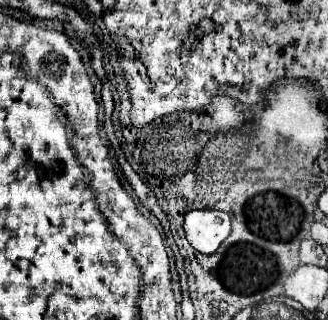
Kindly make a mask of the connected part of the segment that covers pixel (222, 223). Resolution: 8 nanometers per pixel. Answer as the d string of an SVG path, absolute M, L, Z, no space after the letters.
M195 209L185 215L185 235L187 241L199 253L213 253L231 233L231 219L223 211L215 209Z

